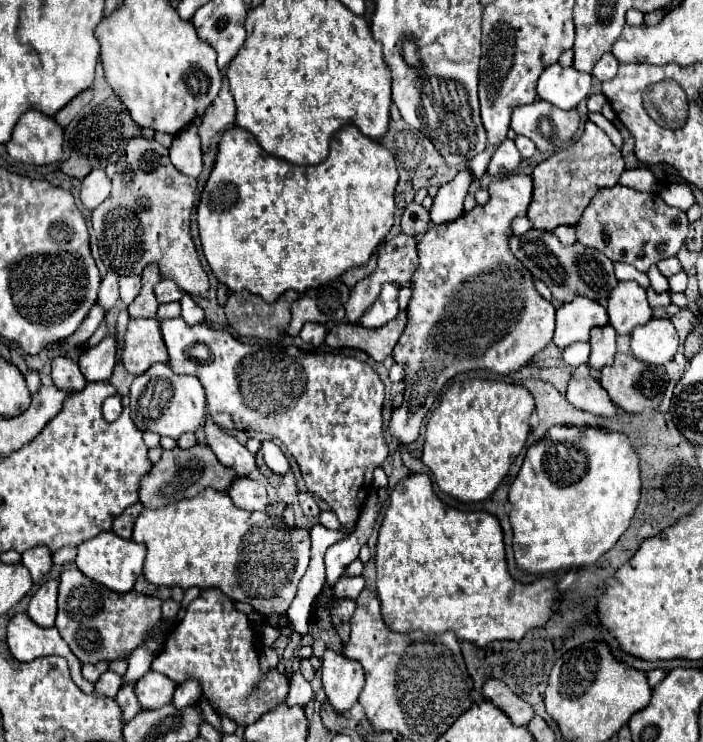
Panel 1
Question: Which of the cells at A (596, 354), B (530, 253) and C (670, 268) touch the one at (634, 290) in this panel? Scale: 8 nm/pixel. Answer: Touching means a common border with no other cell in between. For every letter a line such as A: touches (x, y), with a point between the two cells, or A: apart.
A: touches (613, 328)
B: touches (612, 288)
C: apart

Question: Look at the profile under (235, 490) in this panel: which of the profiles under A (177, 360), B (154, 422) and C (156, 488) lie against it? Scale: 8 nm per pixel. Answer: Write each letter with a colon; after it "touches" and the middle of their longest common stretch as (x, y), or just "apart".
A: apart
B: apart
C: touches (230, 484)

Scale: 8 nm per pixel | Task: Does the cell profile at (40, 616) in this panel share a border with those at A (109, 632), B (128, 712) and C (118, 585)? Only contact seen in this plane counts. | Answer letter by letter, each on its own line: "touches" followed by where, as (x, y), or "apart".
A: touches (57, 602)
B: apart
C: apart

